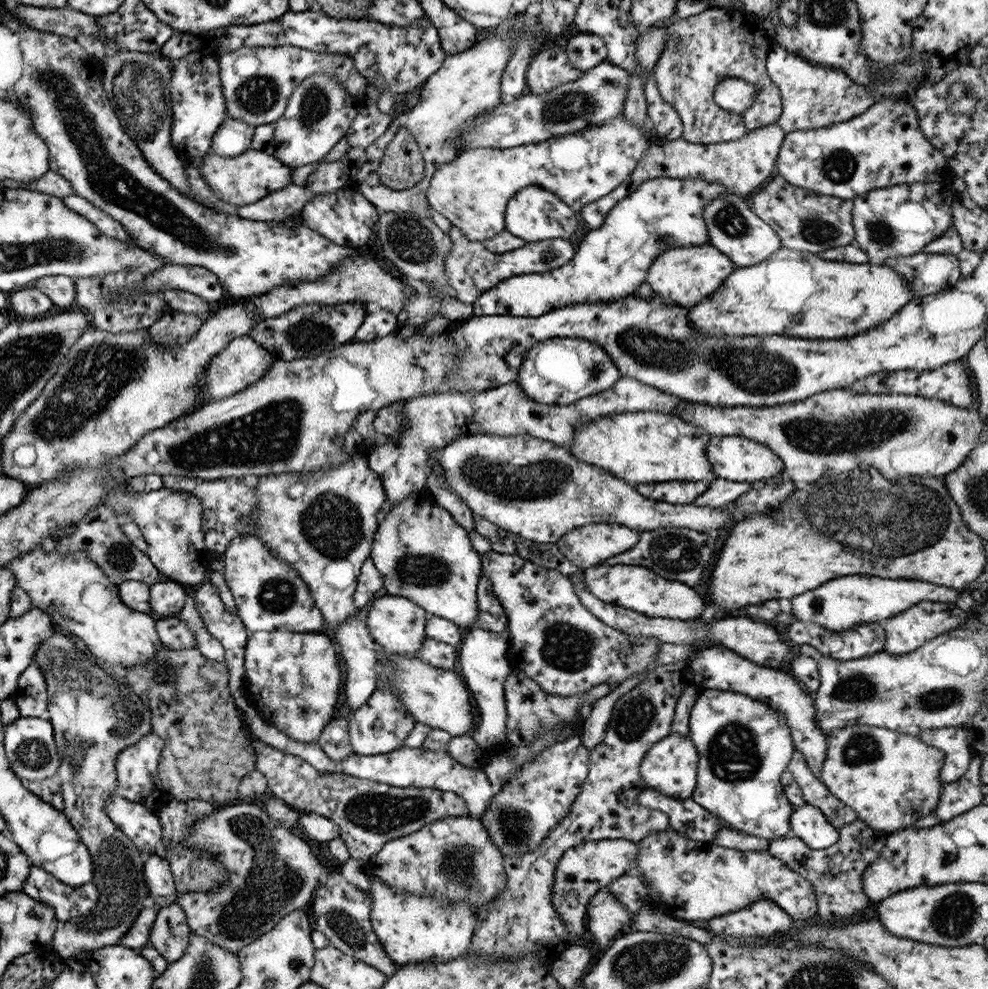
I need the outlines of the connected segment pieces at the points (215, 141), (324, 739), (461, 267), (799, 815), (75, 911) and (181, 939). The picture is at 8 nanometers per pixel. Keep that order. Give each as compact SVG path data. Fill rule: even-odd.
M225 117L211 138L209 152L219 157L235 157L250 149L255 125Z
M333 718L329 721L319 734L317 743L333 761L341 761L353 754L348 741L348 718Z
M451 225L449 229L451 250L445 256L445 277L447 285L455 289L455 298L463 304L470 305L485 290L493 288L503 279L510 276L545 273L560 267L571 260L574 255L573 244L567 239L545 239L532 243L524 243L521 248L501 254L493 253L481 241L467 241L467 237Z
M807 803L793 807L789 830L793 837L812 850L822 850L839 841L838 828L825 819L823 812Z
M32 865L28 866L21 891L36 902L49 906L59 923L81 918L92 911L98 902L98 890L93 882L70 887Z
M175 903L160 908L148 933L148 946L169 962L183 956L189 946L190 930L184 911Z

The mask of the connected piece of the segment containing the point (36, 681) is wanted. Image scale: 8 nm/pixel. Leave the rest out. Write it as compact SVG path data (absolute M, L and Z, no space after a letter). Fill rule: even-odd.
M29 665L17 678L17 688L7 699L15 701L19 717L41 717L46 713L47 685L41 669Z

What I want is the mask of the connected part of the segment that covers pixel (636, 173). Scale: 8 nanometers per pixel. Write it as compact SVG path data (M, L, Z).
M773 123L765 125L765 128L752 129L737 140L719 144L693 144L682 136L674 140L657 139L656 144L649 146L648 152L638 160L633 172L619 186L615 186L609 194L581 206L581 218L589 228L599 228L614 204L631 194L645 180L657 177L701 178L708 185L723 186L729 193L746 198L751 192L757 192L775 174L775 163L783 136L784 132Z

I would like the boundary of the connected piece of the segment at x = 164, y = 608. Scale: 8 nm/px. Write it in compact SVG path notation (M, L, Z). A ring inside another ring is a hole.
M165 580L149 585L149 610L156 618L170 617L188 606L183 584Z

